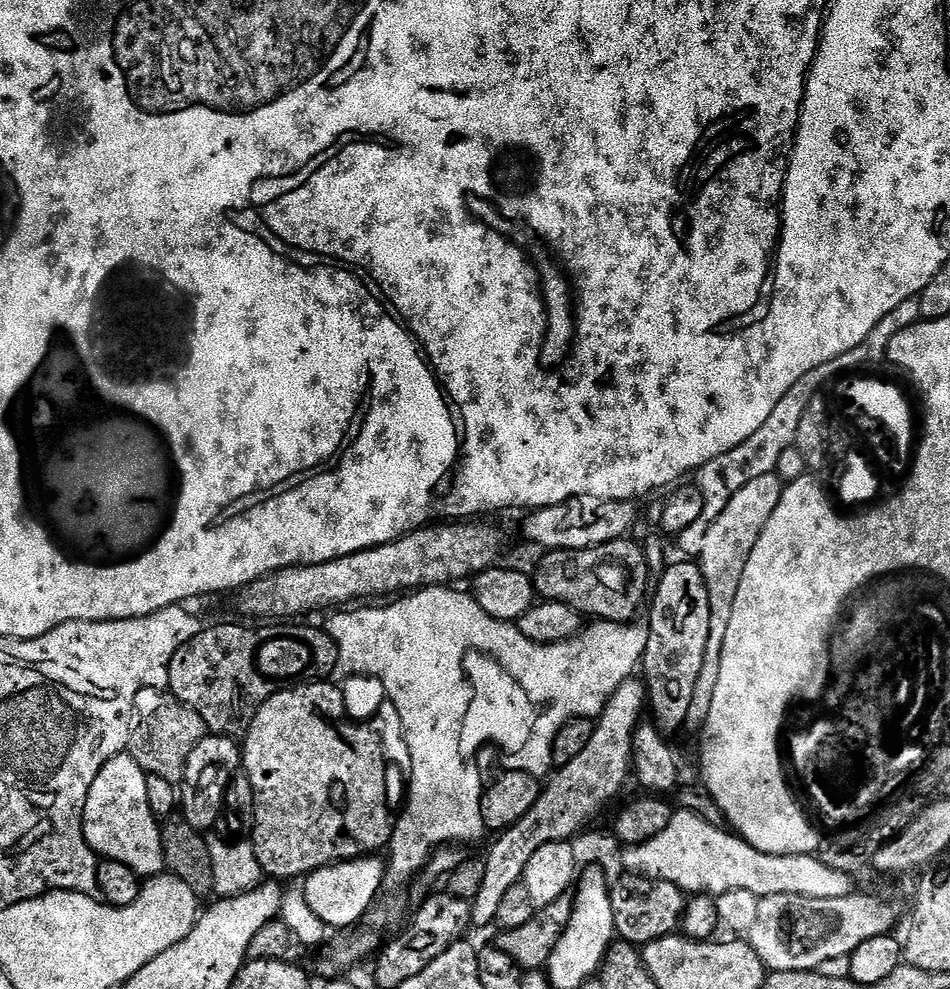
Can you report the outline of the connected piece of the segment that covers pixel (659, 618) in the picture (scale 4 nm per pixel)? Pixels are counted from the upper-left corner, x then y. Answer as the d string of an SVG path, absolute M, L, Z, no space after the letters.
M688 558L681 561L681 564L669 563L660 574L657 586L655 583L650 600L652 610L646 619L648 641L642 661L642 679L648 690L651 719L668 738L687 725L694 690L706 662L706 646L710 642L710 594L706 594L706 578L699 563Z

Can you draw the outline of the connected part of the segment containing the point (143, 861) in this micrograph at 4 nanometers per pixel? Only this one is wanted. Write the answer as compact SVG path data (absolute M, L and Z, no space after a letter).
M131 754L110 758L94 778L84 807L84 837L97 857L122 862L141 878L151 878L165 871L161 825L146 802L146 774Z

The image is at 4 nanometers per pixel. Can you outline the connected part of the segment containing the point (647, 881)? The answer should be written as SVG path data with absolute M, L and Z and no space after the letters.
M620 874L611 885L616 935L627 944L643 946L663 936L671 936L681 927L686 907L686 893L665 880L649 876Z

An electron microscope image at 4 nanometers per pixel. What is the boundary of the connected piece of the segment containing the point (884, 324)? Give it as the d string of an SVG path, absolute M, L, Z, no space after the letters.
M913 301L895 307L854 350L816 367L809 374L804 374L798 382L794 382L794 386L790 386L790 390L786 390L786 398L782 398L782 402L778 402L778 406L774 406L774 414L770 414L770 418L766 418L766 422L762 422L762 427L755 434L750 434L750 438L746 438L746 442L742 442L742 446L734 446L734 450L730 450L726 454L718 454L718 458L710 458L710 462L706 462L706 466L698 469L694 476L696 479L694 484L704 496L704 505L698 522L694 522L694 526L679 533L678 540L680 540L680 548L684 551L685 557L700 557L702 542L706 542L706 530L710 530L714 518L718 518L718 514L722 514L722 510L726 510L726 504L730 502L730 498L734 498L734 494L738 494L738 490L742 490L742 486L746 486L746 482L754 482L754 478L762 478L762 474L773 472L776 460L782 458L782 454L787 448L795 445L796 435L803 415L807 412L807 406L809 406L812 396L820 392L826 376L836 370L841 370L844 366L878 360L883 352L888 352L890 339L894 338L894 335L908 329L910 325L919 323L920 319L919 305Z

